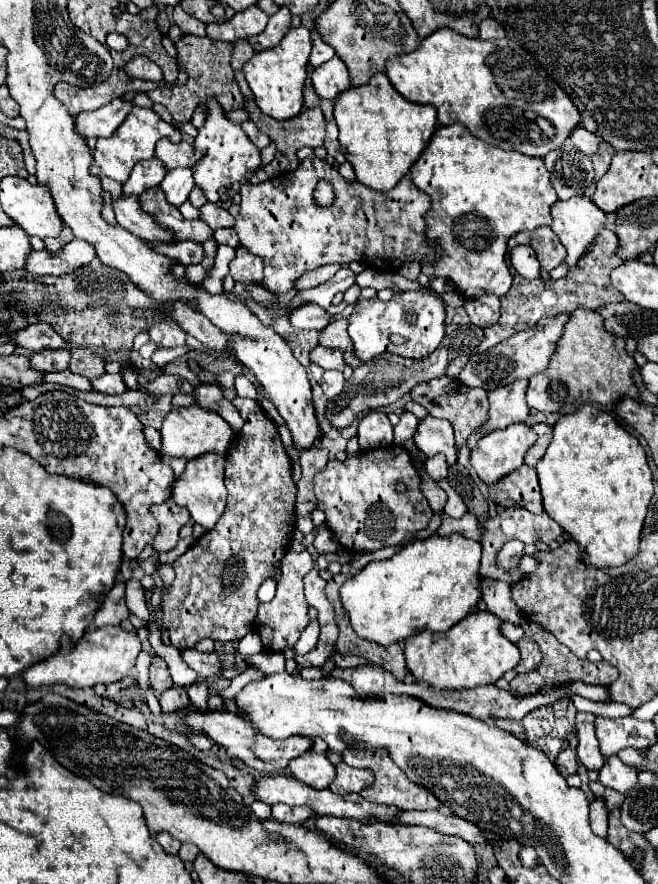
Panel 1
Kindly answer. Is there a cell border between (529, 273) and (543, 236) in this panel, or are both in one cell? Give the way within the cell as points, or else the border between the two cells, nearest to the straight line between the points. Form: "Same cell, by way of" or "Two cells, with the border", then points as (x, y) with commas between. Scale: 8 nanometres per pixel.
Two cells, with the border (514, 272), (512, 252), (516, 245), (530, 245), (536, 251), (536, 254), (538, 255), (538, 261), (541, 265), (541, 271)

